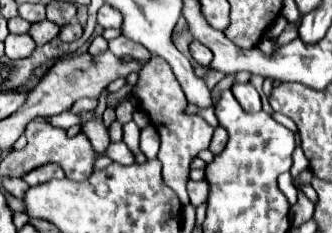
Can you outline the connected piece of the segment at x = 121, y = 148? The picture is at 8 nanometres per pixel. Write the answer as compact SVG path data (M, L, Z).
M117 142L117 144L109 144L107 148L107 156L113 160L113 162L119 162L119 164L133 164L135 162L135 154L125 146L125 142Z

